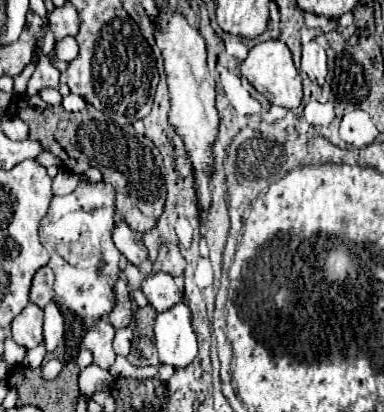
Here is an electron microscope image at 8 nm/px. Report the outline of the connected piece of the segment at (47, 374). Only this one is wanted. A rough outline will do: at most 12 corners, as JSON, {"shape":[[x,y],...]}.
{"shape":[[57,358],[43,364],[43,378],[53,380],[63,364]]}

